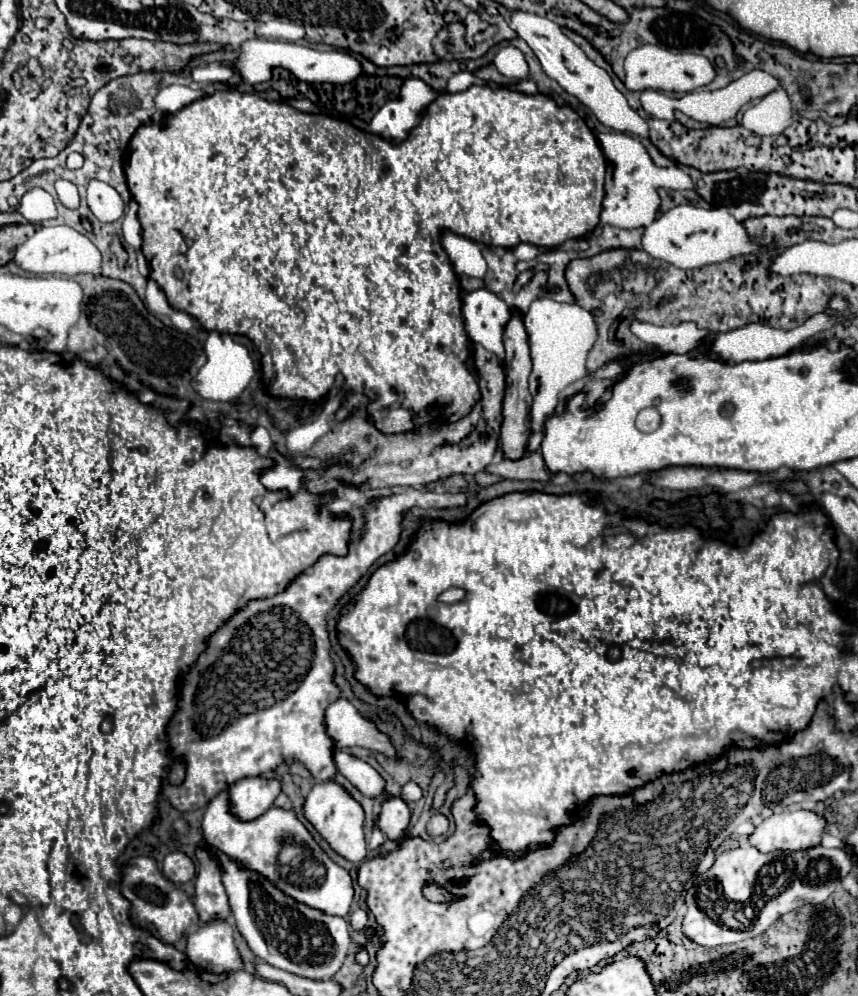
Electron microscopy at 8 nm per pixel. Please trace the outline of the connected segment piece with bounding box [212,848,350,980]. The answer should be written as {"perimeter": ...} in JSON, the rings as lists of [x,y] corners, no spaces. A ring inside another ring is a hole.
{"perimeter":[[[216,848],[212,850],[220,862],[222,884],[230,898],[232,916],[236,918],[236,926],[246,938],[250,950],[270,966],[292,972],[296,976],[312,980],[332,978],[340,970],[350,948],[348,922],[340,916],[330,916],[326,912],[300,904],[290,896],[284,896],[284,892],[274,888],[270,880],[260,872],[242,868],[224,852]]]}

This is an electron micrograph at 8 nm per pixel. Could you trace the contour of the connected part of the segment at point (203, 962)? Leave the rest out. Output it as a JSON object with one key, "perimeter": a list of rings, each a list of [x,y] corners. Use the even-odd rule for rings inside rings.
{"perimeter":[[[212,922],[188,936],[186,946],[188,960],[206,972],[232,972],[242,970],[244,962],[232,938],[230,924]]]}

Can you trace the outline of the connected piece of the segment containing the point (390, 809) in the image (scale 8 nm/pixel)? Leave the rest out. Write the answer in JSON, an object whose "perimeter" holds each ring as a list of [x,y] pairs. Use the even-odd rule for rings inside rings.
{"perimeter":[[[408,804],[382,806],[380,816],[378,816],[378,828],[386,834],[386,838],[402,840],[408,826],[408,816],[410,816]]]}

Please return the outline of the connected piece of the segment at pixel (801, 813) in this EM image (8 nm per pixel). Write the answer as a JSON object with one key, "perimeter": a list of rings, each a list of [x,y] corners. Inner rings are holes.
{"perimeter":[[[794,810],[768,816],[748,836],[748,842],[760,852],[804,850],[820,844],[824,820],[808,810]]]}

